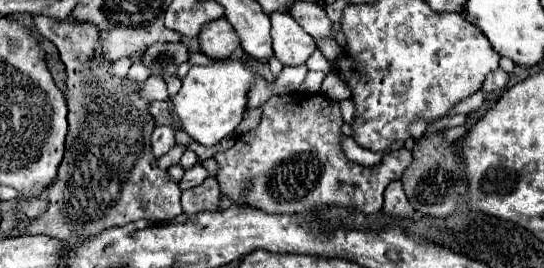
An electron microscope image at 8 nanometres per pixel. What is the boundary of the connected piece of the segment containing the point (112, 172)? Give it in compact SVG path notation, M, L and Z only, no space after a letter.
M47 16L33 18L33 24L41 36L57 46L67 66L69 134L57 180L47 192L51 206L27 226L27 234L49 234L75 244L101 230L141 218L149 222L173 220L183 212L181 190L177 182L169 180L167 170L157 168L157 160L151 154L149 138L155 122L149 114L149 104L137 96L139 84L113 78L109 74L111 64L93 58L99 44L97 26Z

